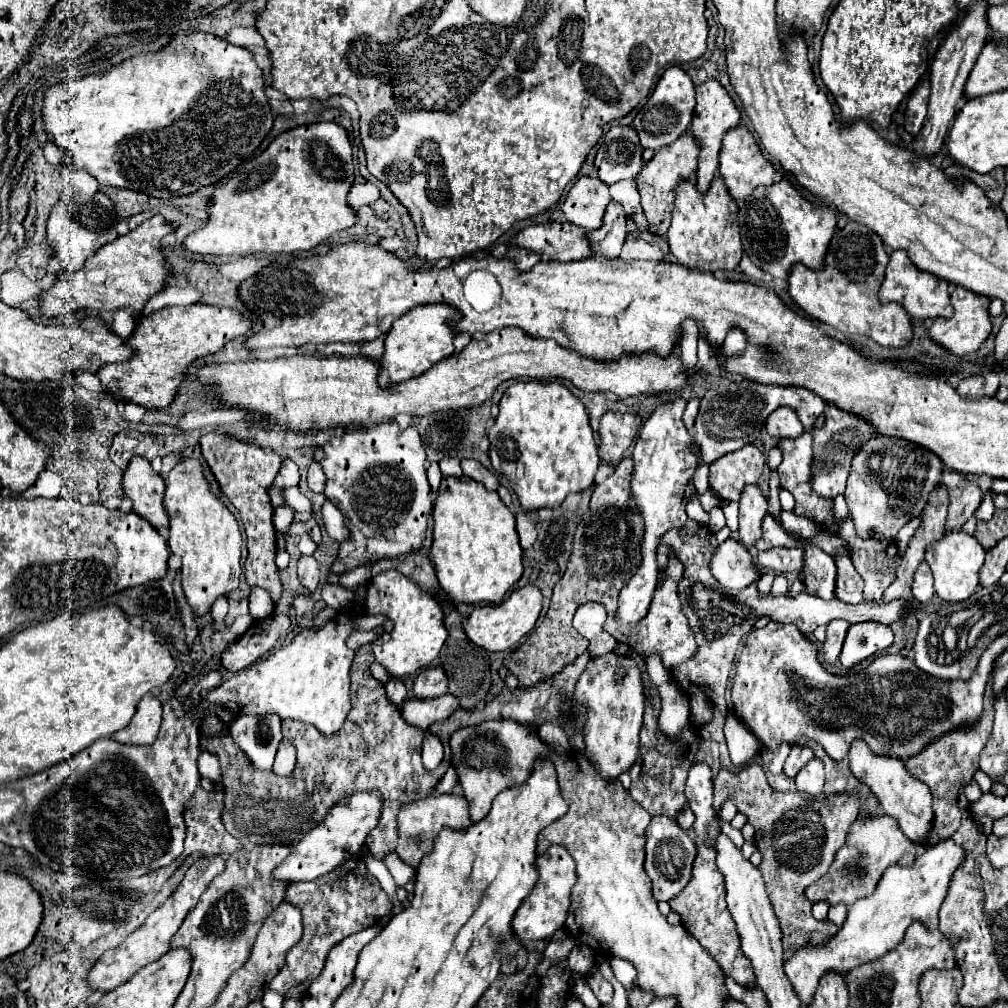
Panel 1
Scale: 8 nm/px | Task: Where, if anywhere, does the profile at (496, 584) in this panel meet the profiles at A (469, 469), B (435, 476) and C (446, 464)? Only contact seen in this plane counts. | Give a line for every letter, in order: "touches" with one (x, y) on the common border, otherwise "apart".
A: touches (479, 482)
B: touches (439, 487)
C: touches (454, 475)

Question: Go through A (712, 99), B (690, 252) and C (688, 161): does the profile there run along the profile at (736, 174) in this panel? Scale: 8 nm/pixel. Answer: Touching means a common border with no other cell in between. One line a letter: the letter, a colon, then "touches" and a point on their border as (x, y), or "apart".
A: touches (721, 146)
B: touches (727, 187)
C: apart

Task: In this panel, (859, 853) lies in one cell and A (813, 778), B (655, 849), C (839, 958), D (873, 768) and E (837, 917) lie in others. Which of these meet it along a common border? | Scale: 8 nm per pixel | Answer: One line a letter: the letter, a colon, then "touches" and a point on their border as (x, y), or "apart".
A: apart
B: apart
C: touches (881, 877)
D: touches (900, 828)
E: touches (839, 903)

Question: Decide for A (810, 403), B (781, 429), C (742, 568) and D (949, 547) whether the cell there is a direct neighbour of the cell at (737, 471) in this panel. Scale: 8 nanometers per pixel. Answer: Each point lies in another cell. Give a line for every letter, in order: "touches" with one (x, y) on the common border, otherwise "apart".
A: touches (730, 452)
B: apart
C: apart
D: apart

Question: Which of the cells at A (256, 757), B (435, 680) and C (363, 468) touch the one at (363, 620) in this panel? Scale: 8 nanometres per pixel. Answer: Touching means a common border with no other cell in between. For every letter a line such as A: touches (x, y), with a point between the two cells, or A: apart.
A: touches (261, 714)
B: apart
C: apart

